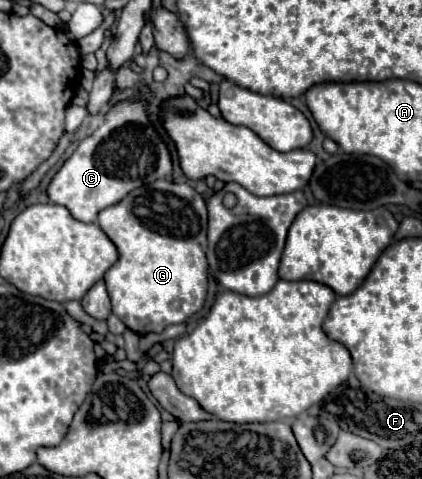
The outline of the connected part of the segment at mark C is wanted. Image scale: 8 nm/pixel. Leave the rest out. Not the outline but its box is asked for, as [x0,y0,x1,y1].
[49,83,173,223]

